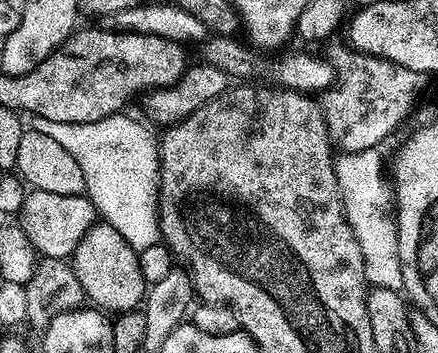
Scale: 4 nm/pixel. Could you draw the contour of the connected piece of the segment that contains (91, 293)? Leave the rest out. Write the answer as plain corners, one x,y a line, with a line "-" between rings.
98,221
90,226
70,262
83,294
95,308
108,313
131,312
143,302
148,286
140,271
138,251
106,222

